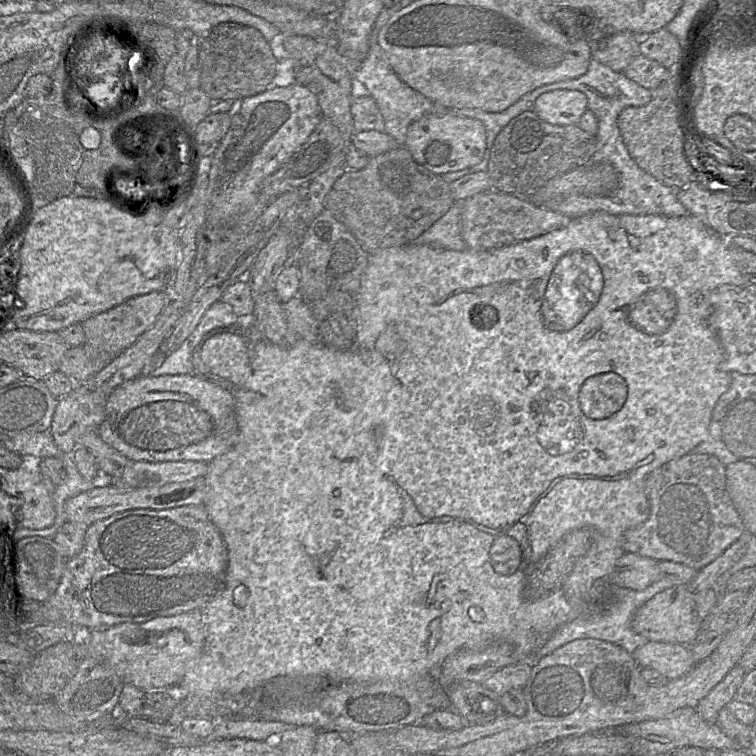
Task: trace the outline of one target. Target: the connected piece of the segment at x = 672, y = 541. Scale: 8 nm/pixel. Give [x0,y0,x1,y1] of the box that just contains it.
[623,453,745,570]

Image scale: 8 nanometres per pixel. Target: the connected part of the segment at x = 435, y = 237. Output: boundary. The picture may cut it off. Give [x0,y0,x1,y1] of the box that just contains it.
[413,202,467,250]

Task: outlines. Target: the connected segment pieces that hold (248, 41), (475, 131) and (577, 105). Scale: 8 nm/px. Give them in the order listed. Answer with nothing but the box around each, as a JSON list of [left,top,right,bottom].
[[199,22,277,100],[405,111,486,175],[532,90,587,125]]

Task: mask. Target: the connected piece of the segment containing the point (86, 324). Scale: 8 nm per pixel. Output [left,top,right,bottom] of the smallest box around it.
[81,291,166,355]

